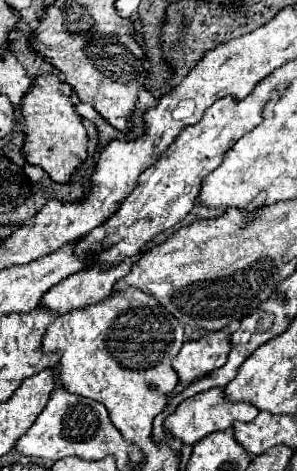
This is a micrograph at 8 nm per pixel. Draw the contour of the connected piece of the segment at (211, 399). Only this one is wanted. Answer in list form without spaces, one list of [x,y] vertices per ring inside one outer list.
[[[220,387],[216,389],[208,389],[204,393],[196,393],[194,397],[182,401],[176,411],[164,421],[164,429],[170,431],[176,439],[180,439],[182,443],[186,445],[196,445],[200,439],[204,439],[206,435],[214,433],[214,431],[220,431],[220,429],[228,429],[232,427],[234,421],[252,421],[256,419],[260,411],[254,407],[254,405],[248,405],[248,403],[228,403],[224,399],[224,391]]]

